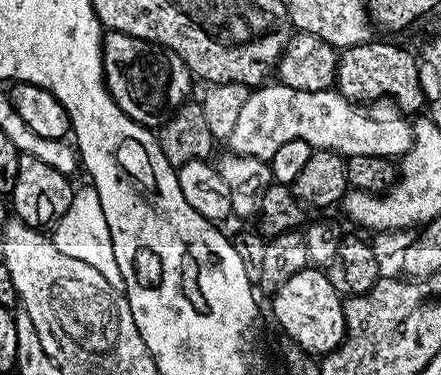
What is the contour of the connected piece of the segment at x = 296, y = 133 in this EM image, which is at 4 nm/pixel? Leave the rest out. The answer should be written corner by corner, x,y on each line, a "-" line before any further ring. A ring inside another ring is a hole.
266,83
250,92
227,145
239,155
269,161
275,151
279,151
283,143
291,143
291,139
303,139
303,143
314,149
329,149
346,159
400,159
413,146
413,126
401,108
388,99
374,101
366,107
349,101
332,88
299,91
280,83

